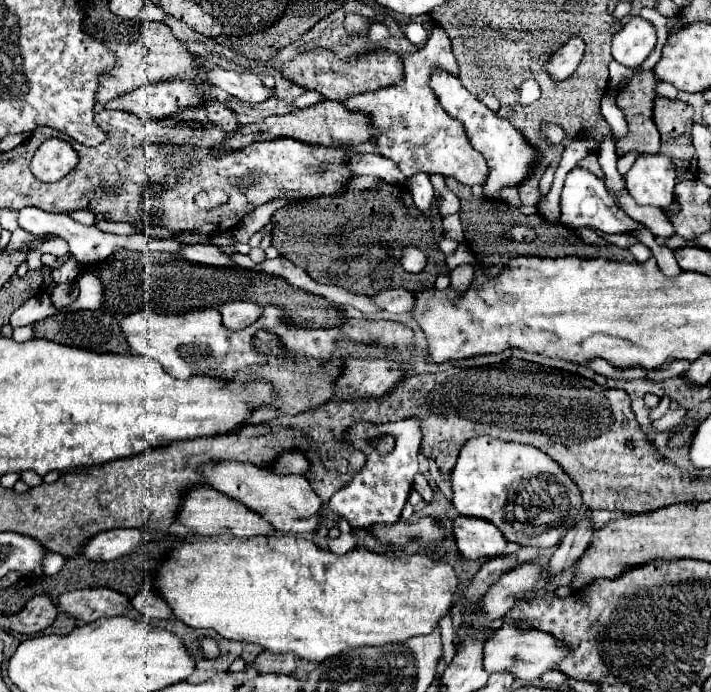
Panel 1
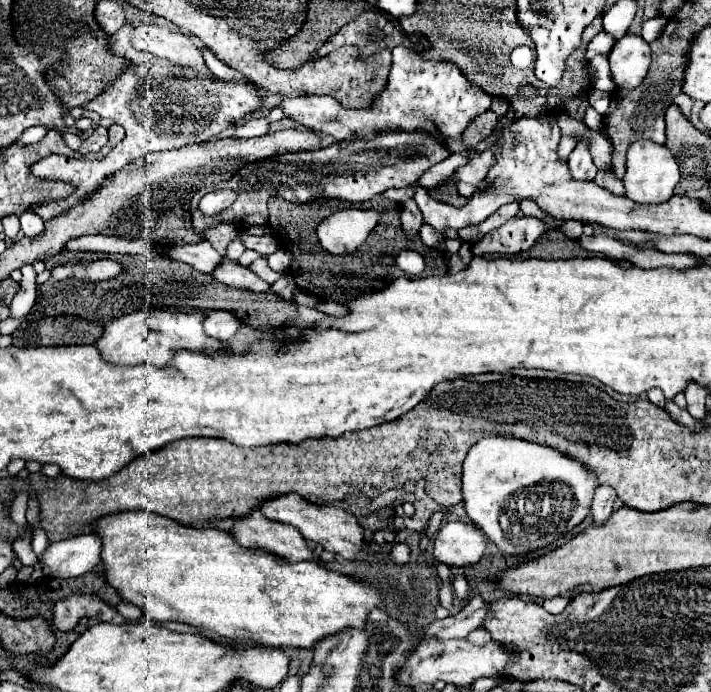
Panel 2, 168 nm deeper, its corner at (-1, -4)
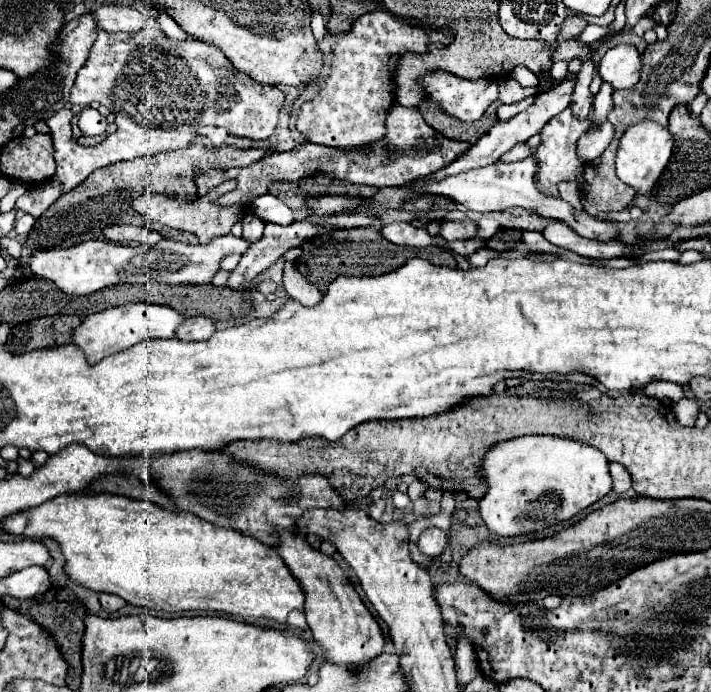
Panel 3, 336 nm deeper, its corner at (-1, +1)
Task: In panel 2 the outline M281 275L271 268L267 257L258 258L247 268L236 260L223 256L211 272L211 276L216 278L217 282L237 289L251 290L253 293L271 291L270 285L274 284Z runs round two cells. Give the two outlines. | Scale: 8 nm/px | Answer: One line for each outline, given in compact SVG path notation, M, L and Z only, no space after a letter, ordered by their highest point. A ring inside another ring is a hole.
M223 256L219 264L212 270L211 276L224 285L251 290L253 293L271 291L270 284L267 284L264 279L260 279L255 272L250 270L250 267L242 266L228 256Z
M267 257L258 258L249 265L250 270L256 273L260 279L264 279L267 284L274 284L281 277L281 273L275 272L267 262Z

